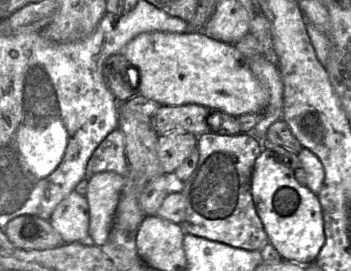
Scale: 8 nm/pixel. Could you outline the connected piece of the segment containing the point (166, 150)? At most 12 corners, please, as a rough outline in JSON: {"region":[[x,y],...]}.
{"region":[[175,131],[158,138],[164,174],[173,174],[197,146]]}

